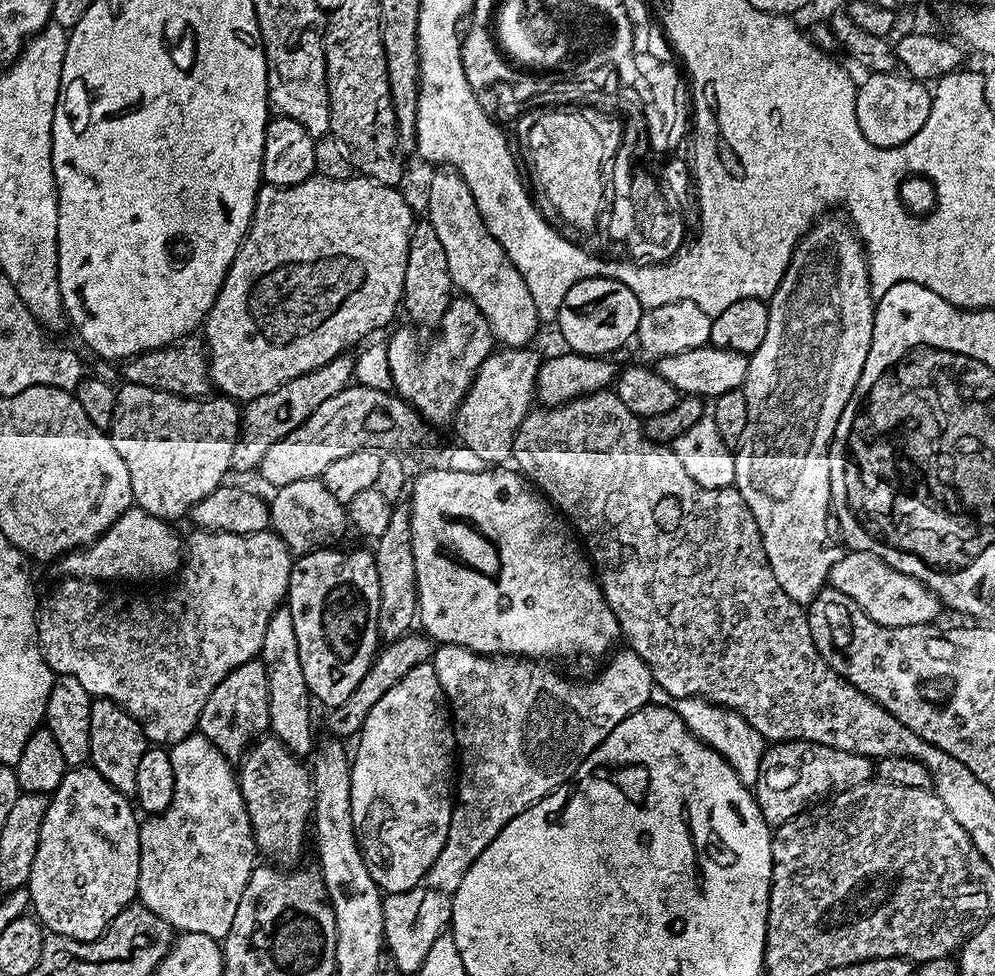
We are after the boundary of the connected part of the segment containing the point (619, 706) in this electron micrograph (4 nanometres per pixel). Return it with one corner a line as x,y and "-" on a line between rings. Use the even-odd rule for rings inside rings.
440,644
439,647
433,651
430,662
434,666
434,674
438,674
438,682
442,686
447,707
450,709
450,723
454,733
454,744
458,749
458,779
454,784
454,803
452,806
452,817
450,818
450,830
446,834
446,846
442,846
438,858
430,866
426,877
427,887
442,890
449,894
455,894
458,890
458,886
462,886
462,878
466,878
470,866
480,857
482,850
486,850
486,846
490,846
490,842
494,842
496,835
498,835
515,816
522,814
527,808
534,806
539,800
549,796
555,788
560,788
562,785
569,783
569,781
576,776
576,771
580,763
607,738
610,734
610,730
614,730
614,726
618,726
618,722
622,722
630,714
634,714
638,709
645,707
645,705
651,701
648,699
651,698
652,692
654,693
654,685
652,675
646,666
646,662
642,662
642,658
637,652
631,650
623,651
624,652
618,653
616,657
613,655
611,659
607,661
607,663
609,662
608,669
601,674
600,680
588,680
585,684
575,684
574,681
567,680
564,676
559,676
554,669
547,668
547,666
544,665
547,663
541,662
536,658
517,658
511,654
481,654
471,652
469,648
463,648
457,644
-
544,694
550,696
550,698
546,696
546,700
550,700
550,708
556,706
558,720
560,720
560,718
566,718
566,716
572,716
574,722
578,720
578,728
574,728
574,730
570,730
570,732
566,732
566,734
560,734
560,736
544,736
544,728
534,728
534,724
542,724
542,722
532,722
532,720
538,720
538,714
540,714
538,708
544,706
544,704
542,704
542,696
544,696
-
522,722
528,722
528,724
530,724
530,726
528,726
528,750
520,750
520,724
522,724
-
528,754
544,754
544,760
540,760
540,774
528,768
528,760
526,760

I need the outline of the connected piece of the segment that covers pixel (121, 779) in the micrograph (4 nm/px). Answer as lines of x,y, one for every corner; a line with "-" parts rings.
99,698
93,699
92,705
90,706
90,754
88,755
91,767
98,770
98,774
102,774
102,778
106,778
106,782
110,782
110,786
114,786
114,790
121,792
123,796
129,798
135,797
136,787
138,786
138,761
142,759
142,754
150,747
150,742
144,736
144,731
140,729
140,723
130,715
126,710
122,710
114,702
109,700
101,700

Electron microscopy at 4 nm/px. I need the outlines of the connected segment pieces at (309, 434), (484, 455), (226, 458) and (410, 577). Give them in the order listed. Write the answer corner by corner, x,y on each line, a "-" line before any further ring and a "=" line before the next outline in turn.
353,382
334,394
334,398
326,398
298,430
290,430
286,438
278,438
278,442
266,450
258,475
276,488
298,486
304,480
317,479
330,462
338,462
338,458
346,458
346,454
365,450
405,454
427,438
427,427
424,417
400,396
=
504,348
493,351
476,372
464,401
452,419
452,427
454,426
463,447
480,455
485,465
502,466
511,459
513,439
531,411
536,376
542,364
542,356
534,348
=
121,383
116,388
110,435
115,450
129,470
135,507
162,521
173,522
179,516
187,517
199,500
225,483
224,475
229,475
232,466
234,442
240,434
242,412
231,399
212,399
171,396
168,392
137,384
=
404,506
393,507
390,522
381,536
375,537
374,555
376,569
380,579
380,609
378,610
379,639
384,642
396,640
410,632
418,620
418,597
416,595
416,563
412,527
410,526
411,511

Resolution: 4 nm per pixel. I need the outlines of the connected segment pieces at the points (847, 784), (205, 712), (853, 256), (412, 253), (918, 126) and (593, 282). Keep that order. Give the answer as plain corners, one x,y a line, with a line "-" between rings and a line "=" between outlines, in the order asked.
781,740
765,747
760,759
760,773
754,785
756,805
769,826
785,824
805,808
837,793
866,784
874,776
869,757
822,746
809,740
=
263,659
248,660
238,666
206,698
206,706
202,706
199,735
208,739
211,744
229,758
243,757
246,749
261,734
269,731
270,725
270,686
268,685
268,665
=
820,218
813,223
812,227
801,236
796,243
796,249
792,251
792,263
788,265
784,276
780,280
780,287
772,293
767,301
768,325
766,326
766,338
762,338
762,346
748,357
748,373
744,378
742,391
748,407
746,418
746,434
742,434
740,443
735,449
736,457
736,483
735,487
742,494
750,514
754,514
754,522
758,524
762,546
766,550
766,558
770,562
770,570
774,570
774,578
778,578
778,586
786,590
786,594
795,600
797,604
804,606
816,597
816,593
825,587
829,579
829,572
841,558
842,552
832,545
828,537
828,524
830,528
830,478
828,477
828,447
832,441
834,430
838,426
838,418
850,398
854,394
854,386
862,374
862,366
866,360
866,354
870,348
872,337
872,314
874,311
874,297
872,289
868,287
868,270
865,257
862,255
861,245
854,235
853,229
847,223
840,220
824,220
=
417,219
412,225
409,250
406,254
406,282
404,283
402,301
403,315
405,312
417,324
417,326
415,325
417,329
429,328
432,330
440,325
453,299
454,285
452,276
448,272
446,250
442,247
442,241
438,239
438,234
428,219
=
899,71
874,72
865,77
856,89
856,117
864,137
879,148
910,142
910,138
926,126
926,118
930,118
932,92
929,85
=
590,274
582,282
570,286
570,294
566,294
555,323
560,324
560,336
572,347
569,349
573,353
604,358
635,337
641,311
634,290
608,276

